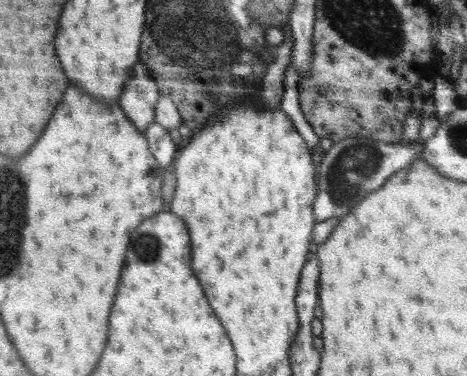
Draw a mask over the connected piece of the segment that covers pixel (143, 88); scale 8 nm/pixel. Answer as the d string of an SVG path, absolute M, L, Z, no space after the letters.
M138 62L133 70L118 103L128 119L145 134L145 130L155 121L155 106L160 94L143 62Z

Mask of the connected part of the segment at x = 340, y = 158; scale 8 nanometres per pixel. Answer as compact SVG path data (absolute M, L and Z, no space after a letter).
M346 137L333 143L330 150L324 152L322 164L319 164L317 194L312 204L312 216L315 222L324 222L328 218L344 217L358 205L366 195L378 191L397 170L411 165L423 152L421 141L414 144L378 142L370 137Z

